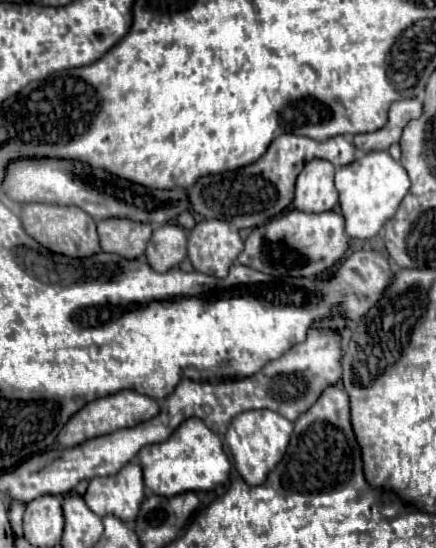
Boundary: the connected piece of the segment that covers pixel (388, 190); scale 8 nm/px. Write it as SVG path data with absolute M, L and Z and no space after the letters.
M370 151L336 169L336 189L340 193L342 215L346 217L346 233L356 239L372 239L396 213L400 201L410 191L410 179L406 169L392 159L388 151Z

